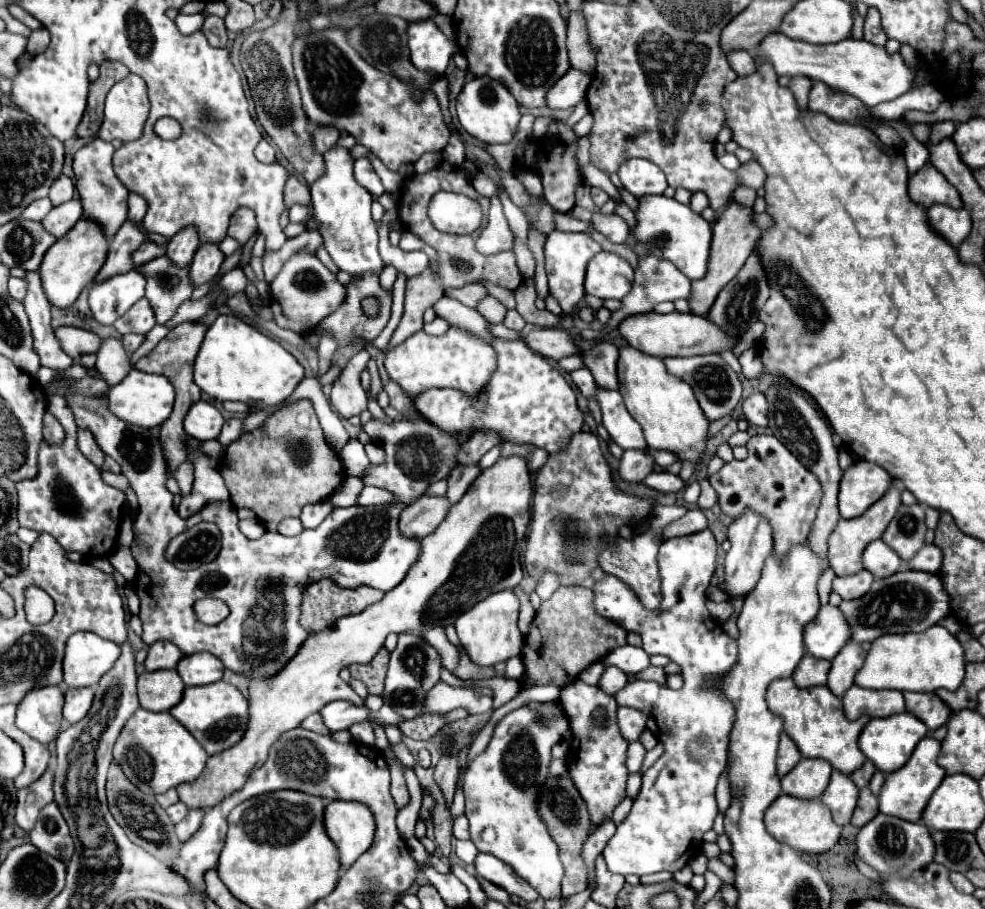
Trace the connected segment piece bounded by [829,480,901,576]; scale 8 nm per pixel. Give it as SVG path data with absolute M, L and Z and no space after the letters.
M893 480L893 486L889 488L889 492L875 506L871 506L863 516L853 518L853 520L841 520L837 524L833 536L829 538L829 562L837 576L851 576L851 574L857 574L859 570L863 570L861 554L863 554L865 546L883 536L883 532L889 526L889 522L893 520L899 504L901 504L901 488L899 488L897 480Z

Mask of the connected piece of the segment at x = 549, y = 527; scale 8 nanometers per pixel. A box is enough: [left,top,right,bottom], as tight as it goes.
[525,432,653,586]

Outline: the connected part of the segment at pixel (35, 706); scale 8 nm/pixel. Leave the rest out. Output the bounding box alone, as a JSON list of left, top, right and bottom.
[17,686,63,744]

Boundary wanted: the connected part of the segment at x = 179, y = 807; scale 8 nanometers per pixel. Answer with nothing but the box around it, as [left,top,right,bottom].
[167,802,187,824]

